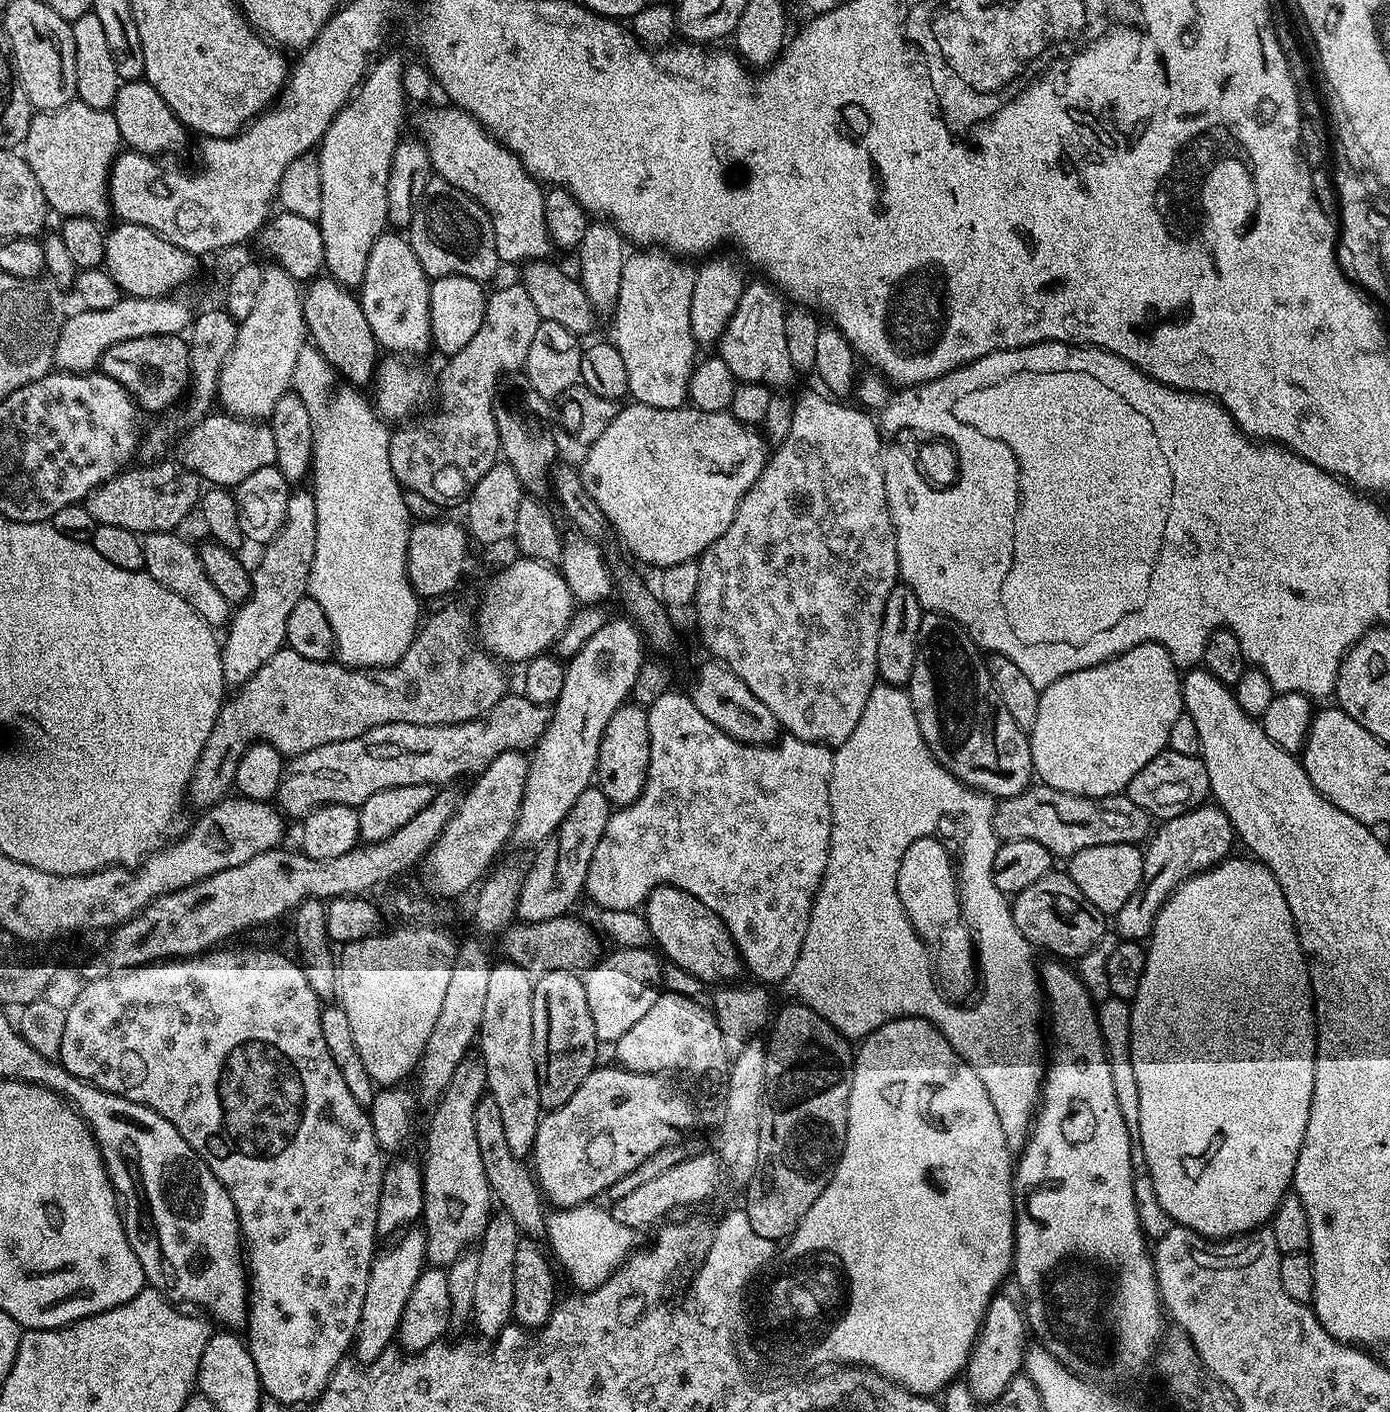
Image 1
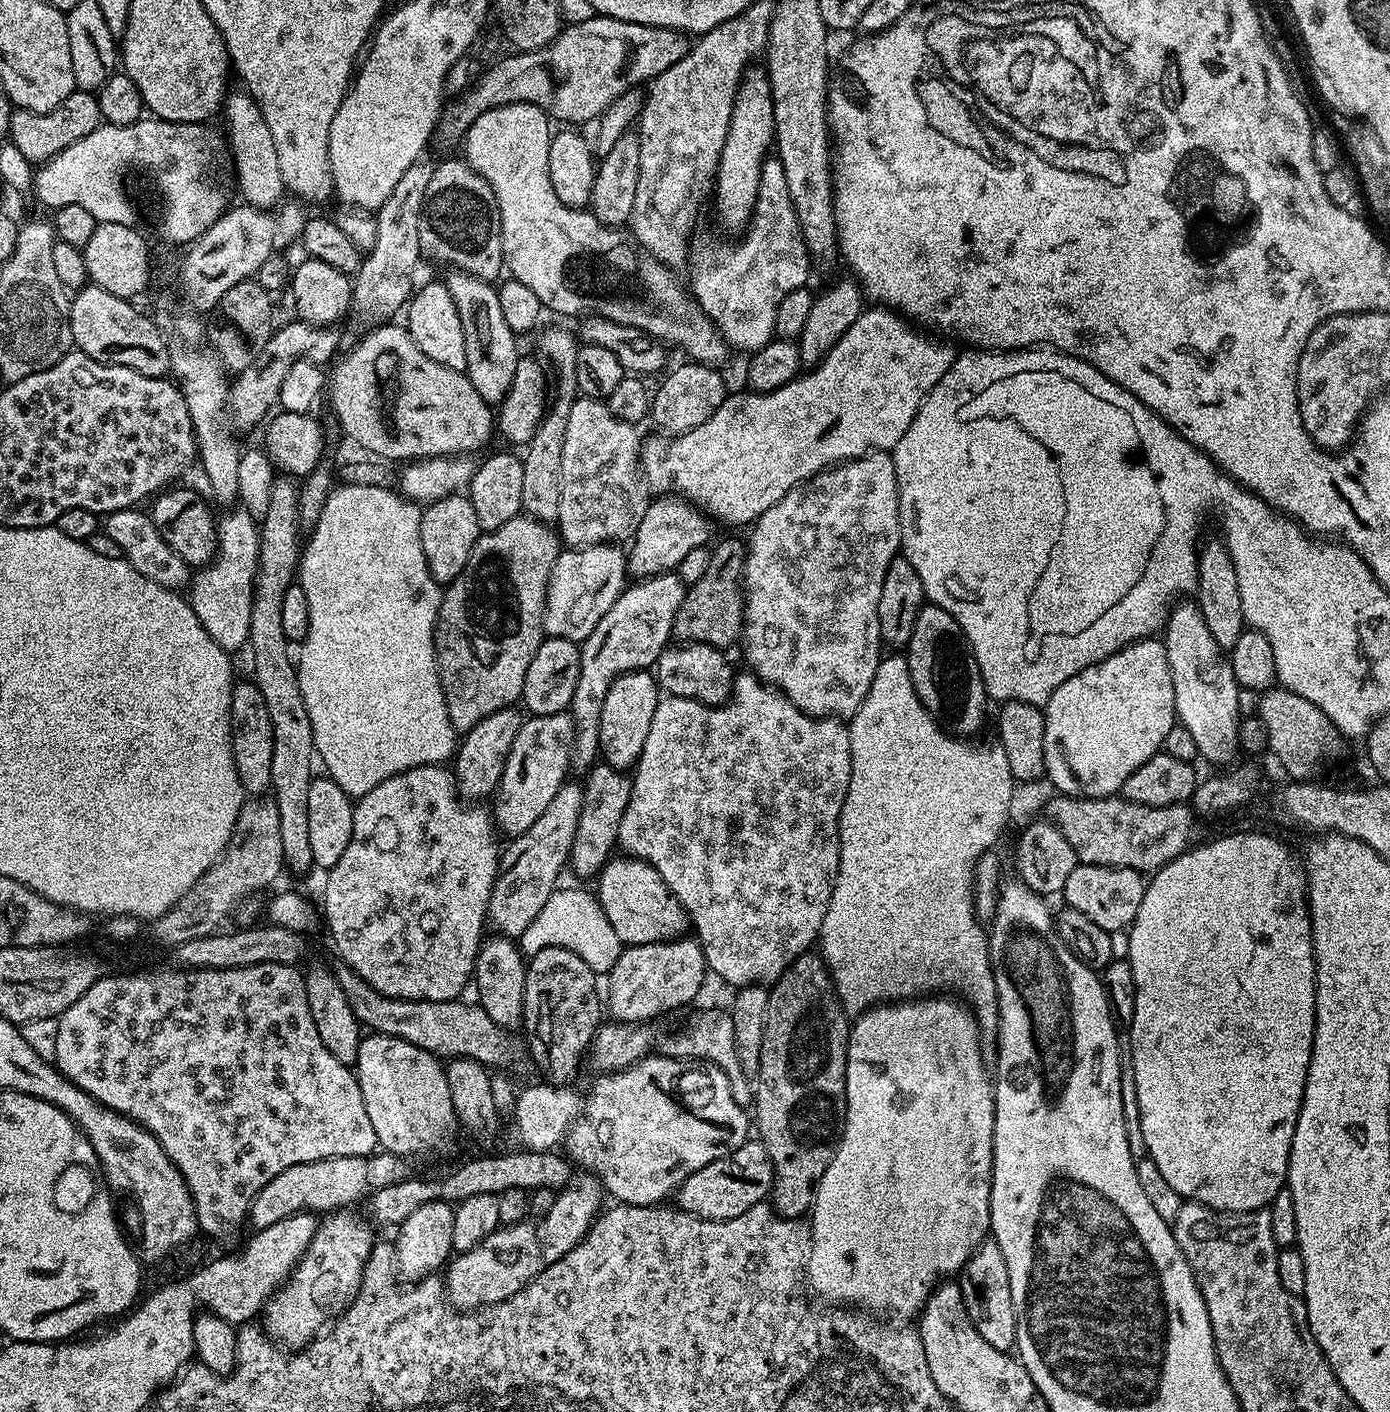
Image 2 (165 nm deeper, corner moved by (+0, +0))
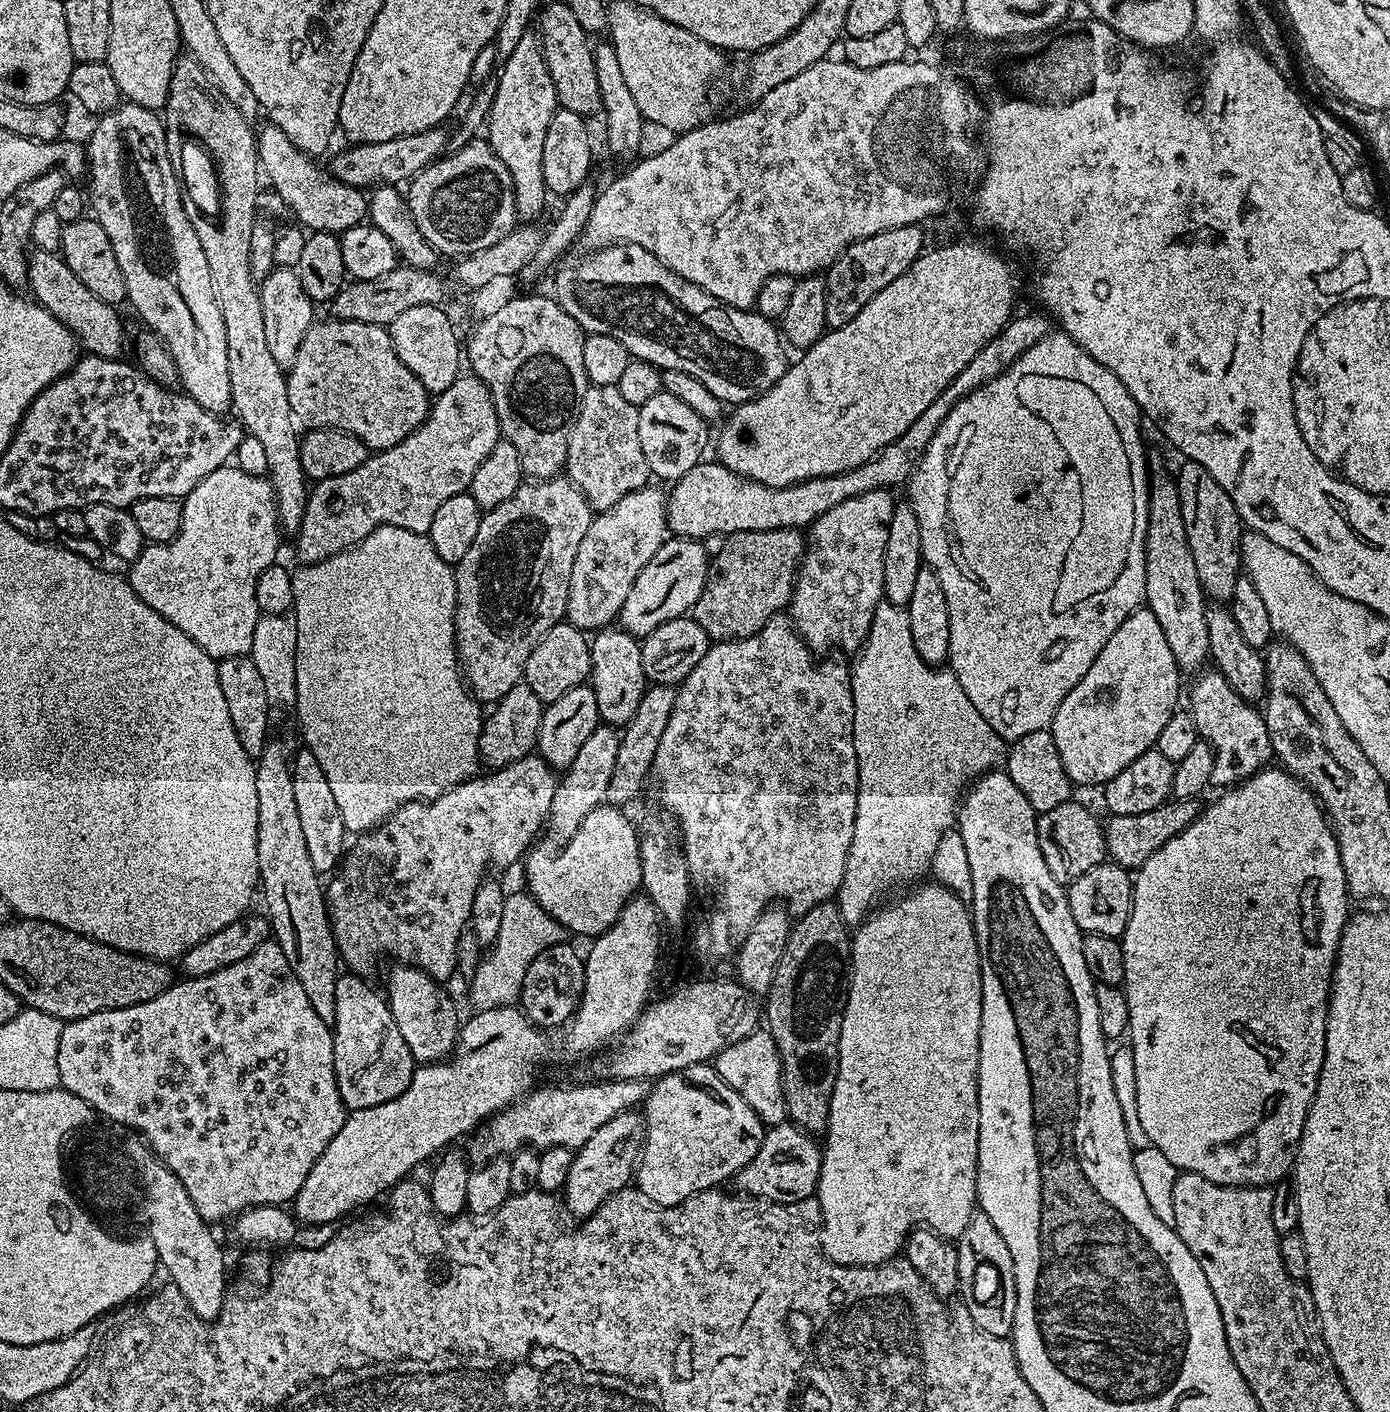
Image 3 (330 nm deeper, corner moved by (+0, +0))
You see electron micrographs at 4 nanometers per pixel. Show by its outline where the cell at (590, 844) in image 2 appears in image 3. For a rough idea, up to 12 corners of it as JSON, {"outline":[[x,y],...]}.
{"outline":[[645,687],[620,732],[607,803],[644,788],[670,723],[676,688]]}

